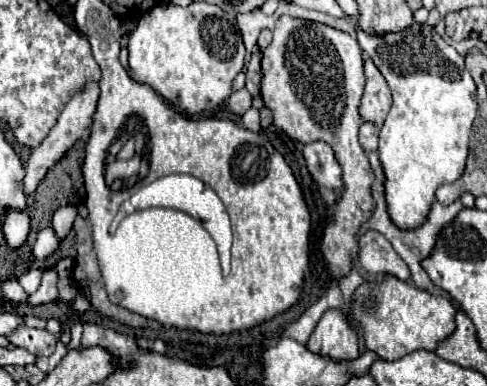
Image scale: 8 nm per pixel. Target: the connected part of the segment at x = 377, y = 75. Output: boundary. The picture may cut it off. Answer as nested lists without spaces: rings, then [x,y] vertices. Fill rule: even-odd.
[[[366,57],[364,67],[366,67],[366,91],[362,95],[360,115],[364,121],[372,121],[374,125],[382,127],[382,123],[390,111],[390,105],[392,105],[390,87],[386,83],[386,79],[382,77],[382,73],[372,63],[372,59]]]

